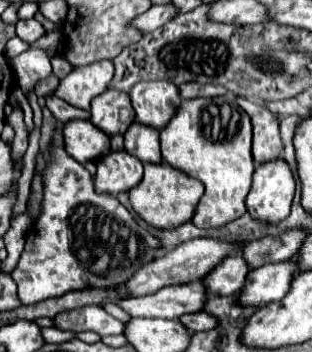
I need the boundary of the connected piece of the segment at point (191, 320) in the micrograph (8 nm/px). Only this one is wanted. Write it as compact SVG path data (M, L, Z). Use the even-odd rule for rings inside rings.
M201 311L199 315L183 315L181 323L189 329L189 331L209 331L209 329L215 329L219 323L217 319L211 315L211 313L205 313Z

